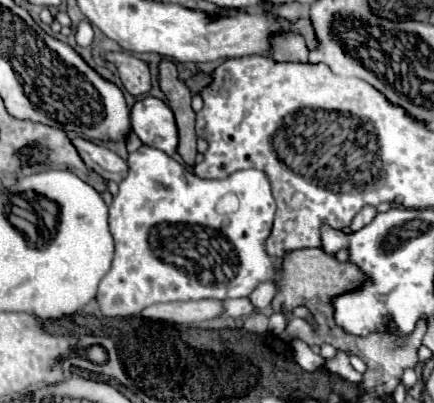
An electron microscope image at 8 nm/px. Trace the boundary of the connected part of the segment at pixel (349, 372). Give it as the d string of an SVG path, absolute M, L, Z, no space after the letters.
M339 352L333 360L327 360L325 362L325 368L329 372L335 372L339 376L343 376L345 380L351 380L351 382L361 382L361 374L357 374L353 370L353 366L349 364L349 358L343 358L343 352Z

